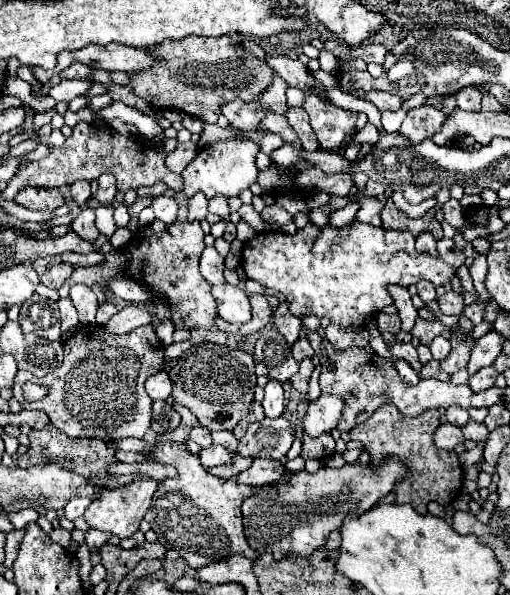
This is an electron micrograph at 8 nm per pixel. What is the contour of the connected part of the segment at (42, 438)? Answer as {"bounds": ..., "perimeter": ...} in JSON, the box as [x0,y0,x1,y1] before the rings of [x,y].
{"bounds":[16,424,116,480],"perimeter":[[[46,424],[42,430],[32,428],[30,434],[30,448],[26,454],[22,454],[16,464],[20,468],[28,468],[28,466],[36,466],[36,464],[44,464],[44,462],[54,462],[62,468],[68,468],[88,480],[94,478],[104,478],[108,476],[108,466],[116,462],[114,454],[116,454],[116,446],[112,440],[102,440],[102,438],[70,438],[64,432],[60,432],[56,426]]]}

